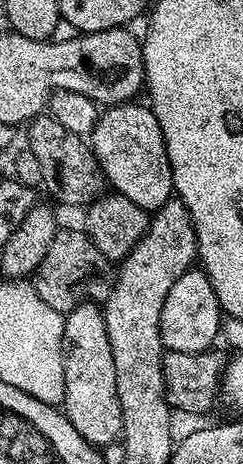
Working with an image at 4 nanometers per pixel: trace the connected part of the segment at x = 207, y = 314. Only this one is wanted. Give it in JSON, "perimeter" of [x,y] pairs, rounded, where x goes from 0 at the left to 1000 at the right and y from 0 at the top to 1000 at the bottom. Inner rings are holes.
{"perimeter":[[[827,580],[761,584],[741,606],[724,606],[708,623],[691,623],[691,640],[675,640],[675,666],[658,666],[658,726],[671,750],[724,761],[868,754],[901,728],[918,685],[922,672],[897,653],[889,623],[872,623],[848,586]]]}

